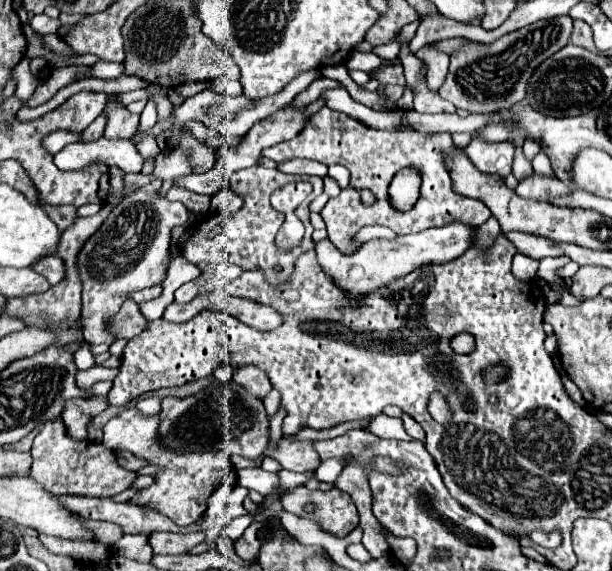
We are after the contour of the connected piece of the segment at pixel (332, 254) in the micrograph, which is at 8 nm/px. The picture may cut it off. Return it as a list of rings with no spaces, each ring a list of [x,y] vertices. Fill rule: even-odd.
[[[453,222],[441,228],[429,228],[419,234],[399,236],[395,242],[389,240],[371,240],[363,244],[355,254],[341,254],[333,244],[327,240],[317,244],[317,260],[321,264],[321,270],[331,278],[335,286],[339,286],[345,294],[351,298],[363,298],[367,294],[373,294],[375,290],[389,286],[391,282],[407,276],[415,268],[427,266],[427,264],[445,264],[449,260],[455,260],[461,256],[473,240],[473,228]]]

